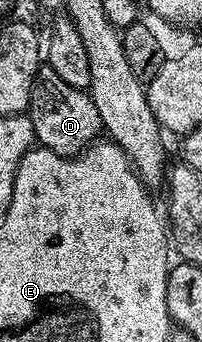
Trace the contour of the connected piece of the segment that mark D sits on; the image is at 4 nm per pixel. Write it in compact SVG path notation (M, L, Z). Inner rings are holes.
M47 64L37 67L37 79L31 88L27 113L33 125L34 139L44 149L53 150L64 158L84 154L87 147L92 146L103 134L99 108L95 108L93 99L84 89L67 84L67 80L59 80L59 72Z

